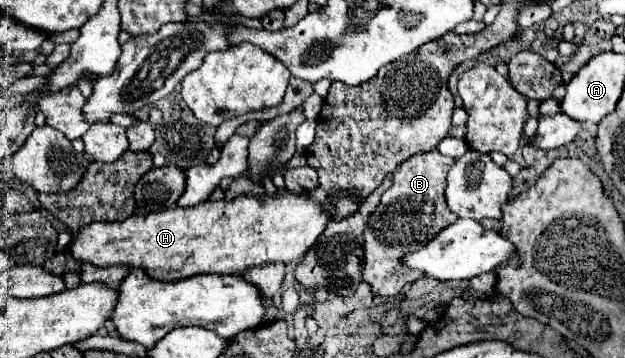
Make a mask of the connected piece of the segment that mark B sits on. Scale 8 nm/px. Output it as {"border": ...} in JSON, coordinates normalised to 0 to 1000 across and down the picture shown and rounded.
{"border":[[[701,416],[669,427],[640,455],[627,522],[611,545],[605,584],[592,601],[582,651],[582,751],[579,785],[586,785],[598,824],[630,830],[646,802],[646,757],[640,746],[643,707],[672,696],[678,673],[688,673],[707,628],[720,628],[733,606],[717,584],[710,556],[714,489],[726,461],[723,439],[710,439]]]}

